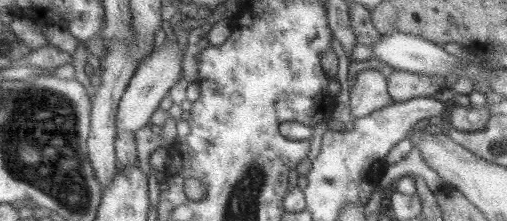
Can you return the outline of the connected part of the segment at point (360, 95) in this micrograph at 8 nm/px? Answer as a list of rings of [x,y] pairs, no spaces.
[[[365,69],[356,75],[355,84],[350,89],[351,119],[395,103],[389,96],[386,78],[383,72],[375,69]]]

